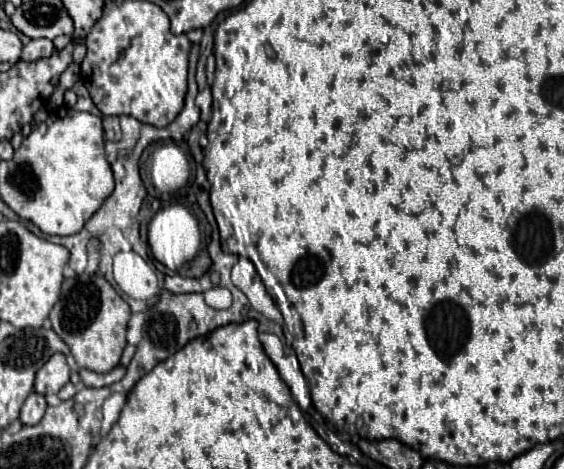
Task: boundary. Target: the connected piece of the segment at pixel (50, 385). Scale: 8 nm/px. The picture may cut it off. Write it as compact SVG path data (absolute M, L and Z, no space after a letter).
M54 354L36 374L34 380L34 392L48 396L48 394L58 394L58 390L68 384L70 380L70 368L66 364L66 356Z

